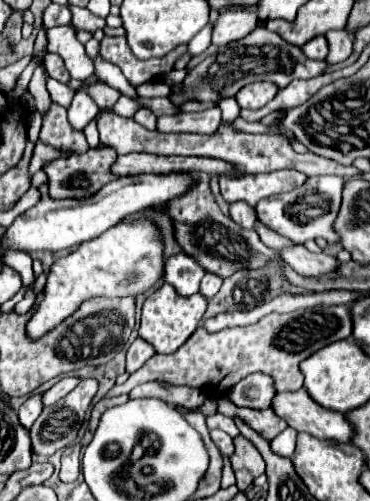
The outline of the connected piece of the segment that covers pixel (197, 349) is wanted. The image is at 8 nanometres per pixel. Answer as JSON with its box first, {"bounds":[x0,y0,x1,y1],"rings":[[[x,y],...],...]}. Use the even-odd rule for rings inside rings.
{"bounds":[107,304,353,396],"rings":[[[343,304],[329,306],[329,308],[321,306],[321,308],[297,310],[289,314],[269,314],[255,324],[225,328],[217,334],[209,334],[203,326],[199,326],[177,352],[151,356],[135,374],[129,376],[129,380],[121,388],[109,390],[107,396],[129,394],[137,384],[149,380],[197,386],[205,390],[213,390],[225,380],[225,392],[227,392],[249,372],[265,372],[273,376],[277,392],[299,390],[303,386],[303,374],[299,370],[299,362],[337,340],[349,338],[351,334],[353,334],[351,308]]]}

